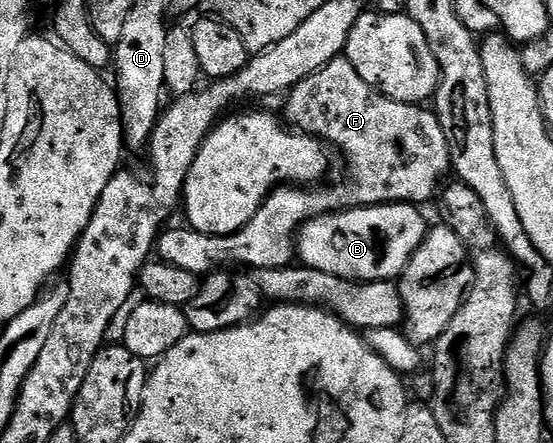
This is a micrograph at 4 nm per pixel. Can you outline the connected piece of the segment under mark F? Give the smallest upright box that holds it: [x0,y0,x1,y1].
[156,55,451,274]

